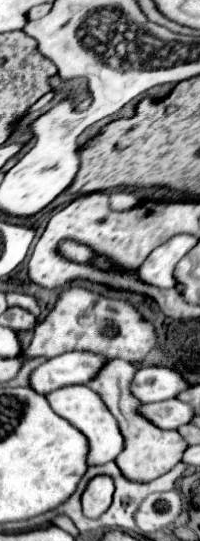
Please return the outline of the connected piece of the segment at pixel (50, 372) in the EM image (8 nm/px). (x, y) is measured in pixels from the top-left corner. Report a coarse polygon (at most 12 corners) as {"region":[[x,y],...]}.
{"region":[[67,352],[31,374],[31,386],[49,394],[85,384],[109,362],[105,354]]}

